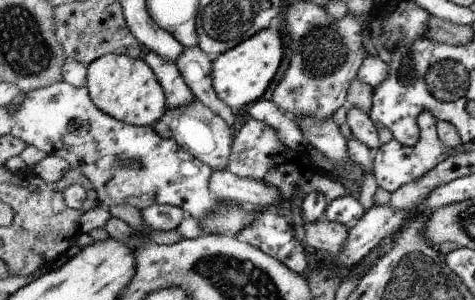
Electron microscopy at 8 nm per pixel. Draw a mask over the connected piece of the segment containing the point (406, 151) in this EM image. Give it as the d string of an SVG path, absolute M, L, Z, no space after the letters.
M424 111L417 118L419 141L413 147L403 145L394 138L374 151L373 177L380 188L393 193L403 184L416 180L431 168L434 168L434 165L440 164L446 157L450 156L438 139L436 133L437 121L428 111Z

